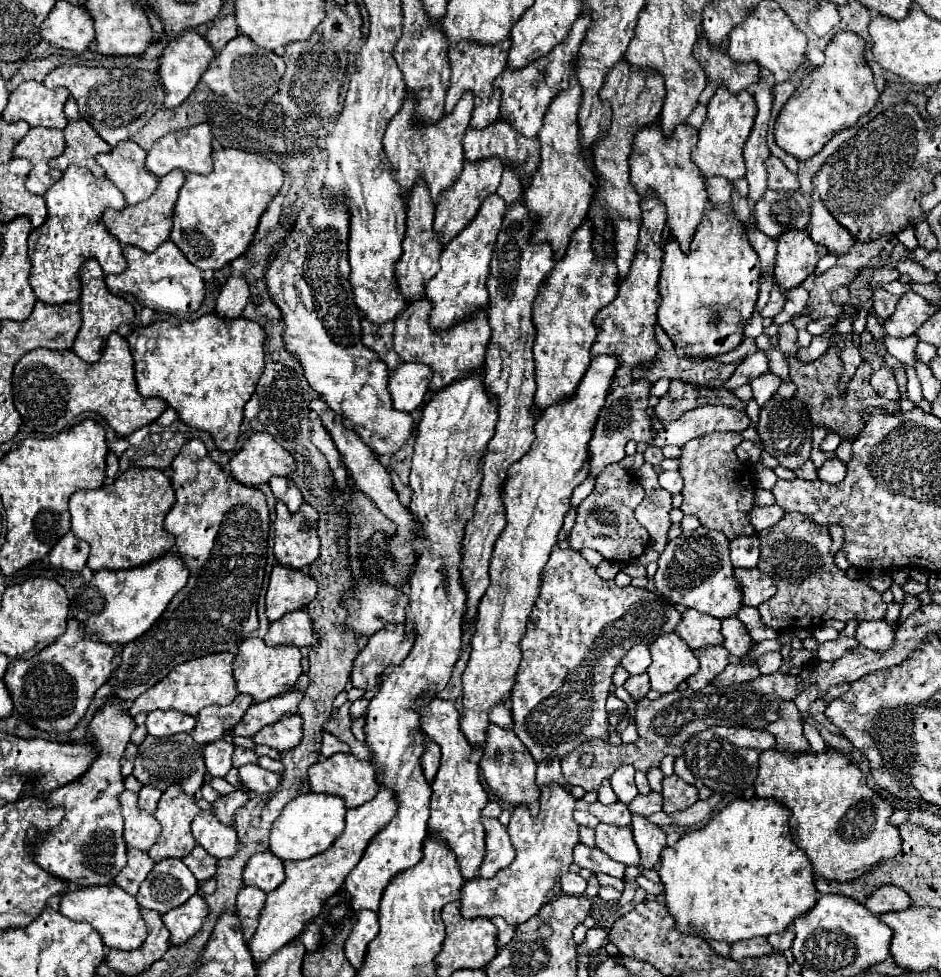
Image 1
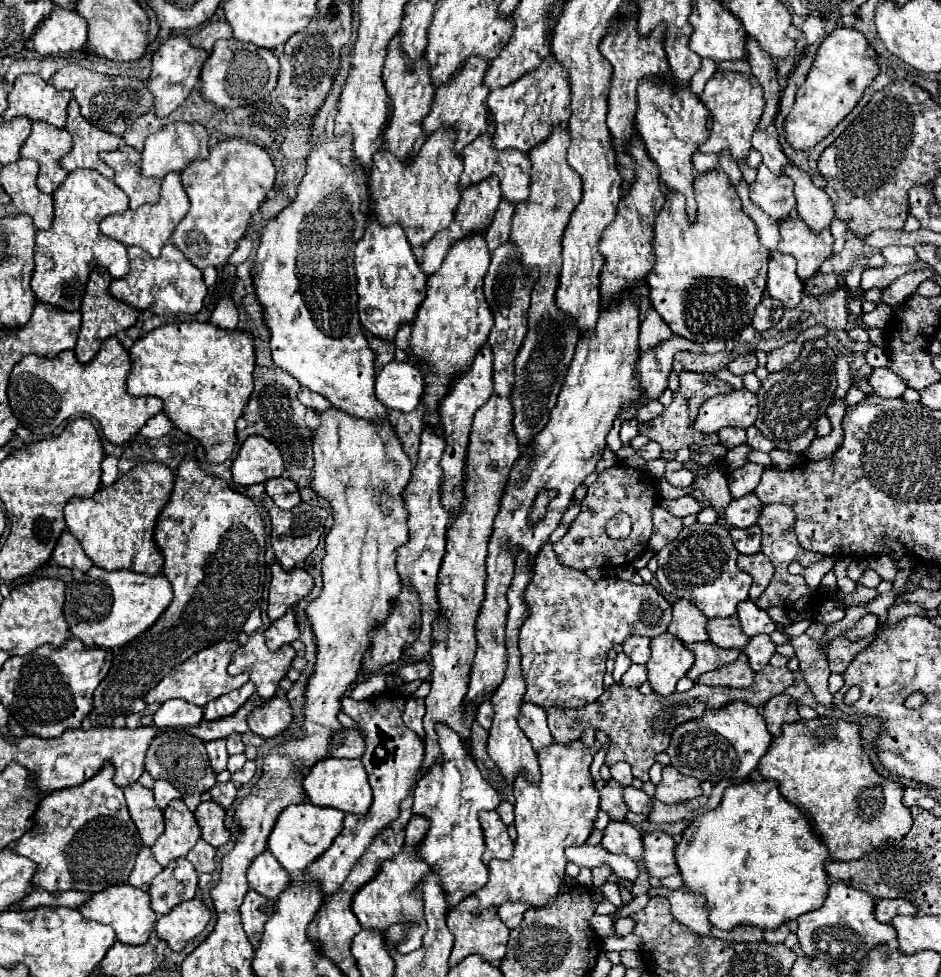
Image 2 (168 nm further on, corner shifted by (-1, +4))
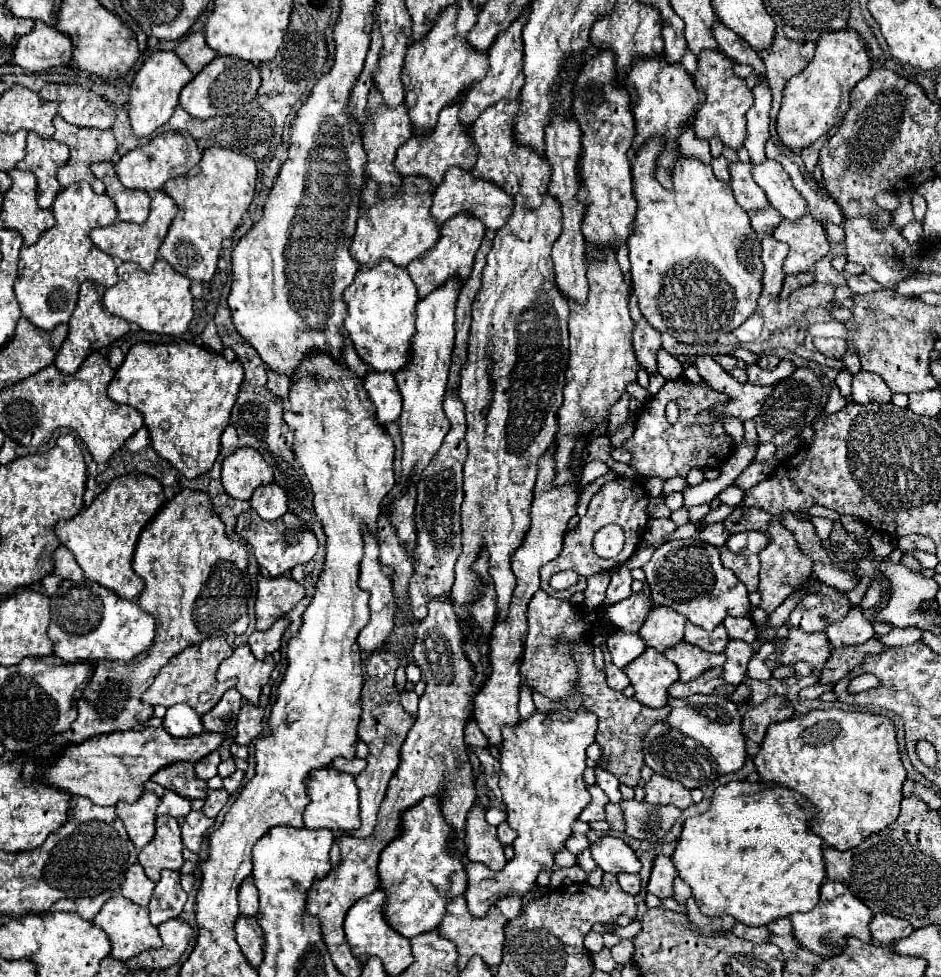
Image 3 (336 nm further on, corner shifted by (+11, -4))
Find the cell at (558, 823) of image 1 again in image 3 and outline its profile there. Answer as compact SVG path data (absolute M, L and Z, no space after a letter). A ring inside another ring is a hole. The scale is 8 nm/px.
M560 710L560 712L534 712L532 718L518 720L516 726L504 726L502 730L502 746L500 746L500 790L506 804L508 824L518 832L514 840L516 856L500 870L492 872L486 866L466 862L468 888L464 892L468 900L468 910L474 916L488 914L490 906L504 896L524 896L532 892L536 878L542 868L550 868L554 864L554 852L564 848L564 842L572 834L572 822L580 816L580 812L588 806L590 794L584 784L586 770L586 748L594 742L596 734L596 716L592 712L580 710Z

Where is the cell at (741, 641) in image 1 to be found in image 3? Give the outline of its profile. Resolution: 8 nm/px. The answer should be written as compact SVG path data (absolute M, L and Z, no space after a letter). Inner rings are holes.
M686 622L686 630L684 630L684 642L694 644L706 652L722 652L724 646L728 644L728 634L724 630L724 626L716 626L714 630L704 630L700 626L694 626L692 622Z

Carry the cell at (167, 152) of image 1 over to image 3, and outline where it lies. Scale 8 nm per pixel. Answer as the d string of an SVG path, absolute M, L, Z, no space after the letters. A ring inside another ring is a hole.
M170 130L170 132L158 134L146 146L134 148L128 154L120 156L114 162L114 170L116 170L118 180L126 188L152 192L152 190L160 190L166 180L188 174L200 162L200 158L202 158L202 154L198 150L198 144L196 144L196 140L190 134L186 134L186 132L172 132Z

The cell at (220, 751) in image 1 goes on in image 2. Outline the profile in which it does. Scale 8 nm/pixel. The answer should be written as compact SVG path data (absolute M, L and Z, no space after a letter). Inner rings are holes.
M210 740L210 742L206 742L206 750L208 750L208 758L210 758L212 770L216 774L222 772L222 770L226 770L226 762L228 762L226 740Z

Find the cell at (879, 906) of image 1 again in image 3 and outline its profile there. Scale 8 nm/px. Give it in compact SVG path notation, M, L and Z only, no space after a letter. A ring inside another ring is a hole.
M876 914L870 924L870 932L876 942L886 944L886 942L896 942L896 940L912 934L914 928L908 920L894 918L890 914Z

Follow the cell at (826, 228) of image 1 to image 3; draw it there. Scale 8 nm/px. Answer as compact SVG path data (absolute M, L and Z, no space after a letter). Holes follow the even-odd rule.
M766 158L760 164L752 164L752 178L764 190L770 206L784 218L798 220L806 214L806 200L792 186L790 176L784 172L780 162Z

